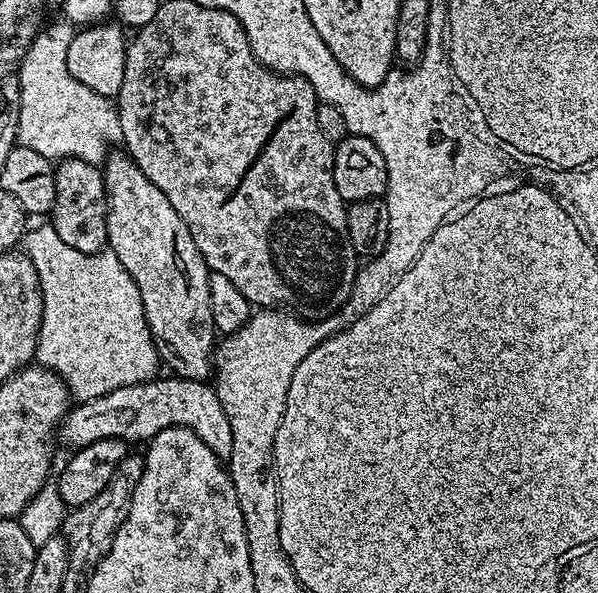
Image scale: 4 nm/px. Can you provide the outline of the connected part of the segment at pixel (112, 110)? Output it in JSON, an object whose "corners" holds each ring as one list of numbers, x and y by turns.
{"corners":[[60,20,40,30,18,64,16,140,20,146,34,149,52,161,75,158,97,165,106,160,110,143,118,144,123,138,119,111,108,96,82,85,69,73,69,45,72,44,76,28,70,20]]}

